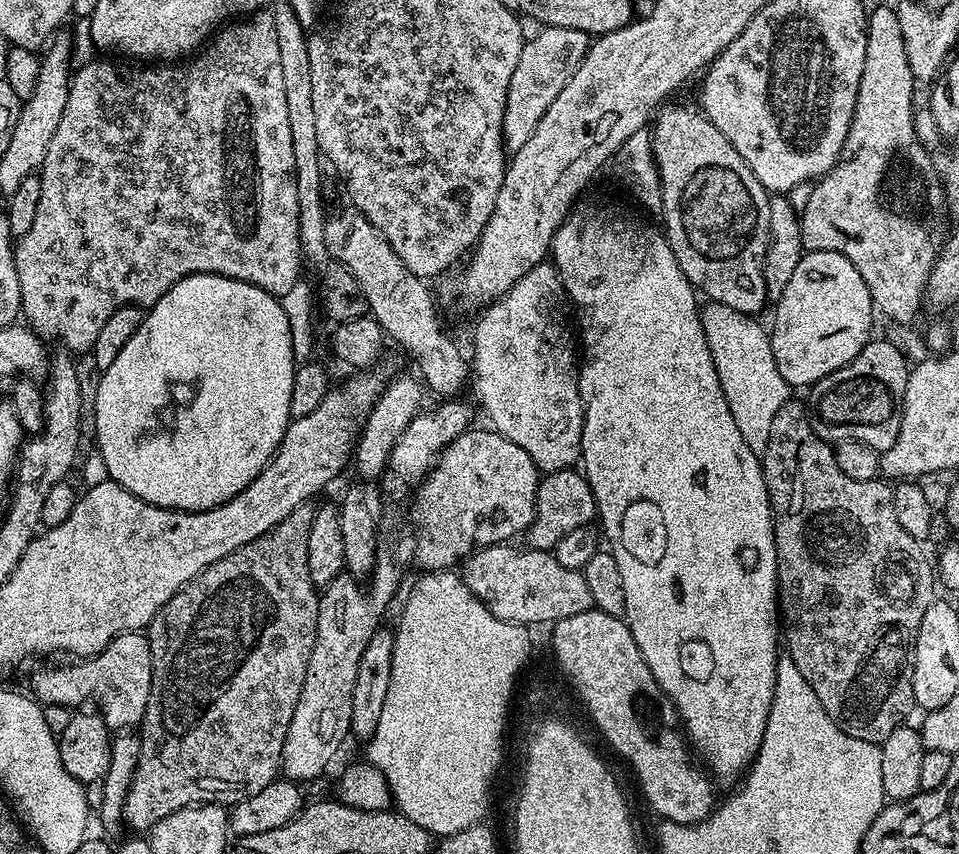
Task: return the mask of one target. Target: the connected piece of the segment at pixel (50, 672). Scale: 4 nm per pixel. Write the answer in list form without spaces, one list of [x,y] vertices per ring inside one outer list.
[[[143,631],[123,632],[122,635],[106,645],[94,656],[77,659],[76,664],[56,664],[53,668],[40,668],[32,676],[31,695],[41,705],[62,704],[69,710],[79,709],[87,700],[96,700],[95,707],[100,717],[106,722],[109,730],[139,729],[142,718],[146,714],[146,702],[150,702],[150,686],[152,685],[152,659],[147,635]]]

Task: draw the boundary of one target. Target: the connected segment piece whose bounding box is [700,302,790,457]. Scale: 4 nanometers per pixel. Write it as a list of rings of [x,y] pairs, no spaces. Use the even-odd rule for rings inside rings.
[[[708,302],[701,307],[700,321],[706,334],[706,342],[710,346],[710,354],[714,358],[714,366],[718,370],[718,382],[722,382],[722,394],[730,406],[730,414],[734,414],[734,422],[738,430],[742,430],[742,438],[754,450],[754,454],[763,457],[766,442],[770,442],[770,425],[774,423],[774,414],[782,410],[782,406],[790,398],[790,385],[782,374],[778,374],[778,366],[774,362],[774,350],[769,333],[759,324],[755,315],[739,312],[725,304]]]

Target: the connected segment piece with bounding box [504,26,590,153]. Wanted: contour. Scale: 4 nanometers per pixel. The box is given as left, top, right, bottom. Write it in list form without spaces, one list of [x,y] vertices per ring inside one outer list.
[[[544,26],[539,31],[540,33],[533,40],[532,37],[525,39],[524,49],[521,56],[518,57],[518,66],[514,66],[514,75],[510,78],[506,96],[506,114],[504,115],[504,147],[509,153],[526,146],[526,141],[534,135],[534,130],[538,126],[542,114],[546,114],[546,110],[550,110],[550,102],[554,102],[554,98],[558,98],[562,86],[566,86],[566,82],[572,77],[574,70],[578,70],[582,58],[586,58],[588,53],[590,37],[582,30],[570,30],[566,26],[554,26],[553,28]]]

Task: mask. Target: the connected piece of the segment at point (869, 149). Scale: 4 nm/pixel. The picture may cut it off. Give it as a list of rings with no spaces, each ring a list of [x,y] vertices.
[[[895,7],[872,8],[868,14],[868,37],[866,38],[866,66],[862,66],[862,82],[858,84],[858,98],[854,106],[854,114],[850,122],[848,137],[844,143],[844,149],[840,152],[840,158],[825,176],[821,176],[815,181],[813,193],[806,204],[804,212],[799,213],[800,229],[802,230],[802,242],[805,249],[810,252],[837,252],[845,256],[862,274],[862,282],[866,282],[866,290],[870,290],[870,298],[877,309],[880,308],[892,320],[897,320],[900,324],[908,324],[920,312],[920,304],[925,303],[928,279],[932,273],[932,267],[936,262],[938,244],[932,241],[932,236],[928,233],[928,228],[924,223],[928,216],[924,213],[924,203],[927,200],[939,201],[942,196],[942,180],[938,175],[937,165],[928,168],[928,160],[924,160],[924,152],[920,152],[922,142],[916,133],[914,114],[912,113],[912,103],[918,97],[918,81],[910,70],[910,58],[906,58],[906,42],[902,38],[902,26],[898,26],[898,14]]]

